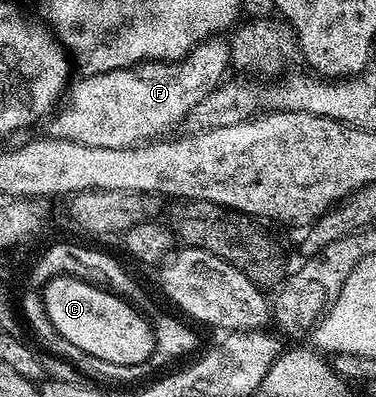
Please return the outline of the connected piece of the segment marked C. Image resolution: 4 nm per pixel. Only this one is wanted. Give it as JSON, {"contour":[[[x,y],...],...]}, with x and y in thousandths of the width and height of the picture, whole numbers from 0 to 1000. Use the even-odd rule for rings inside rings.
{"contour":[[[141,698],[114,723],[120,783],[141,824],[199,877],[287,912],[301,927],[394,914],[407,882],[407,824],[362,768],[314,743],[191,698]]]}

